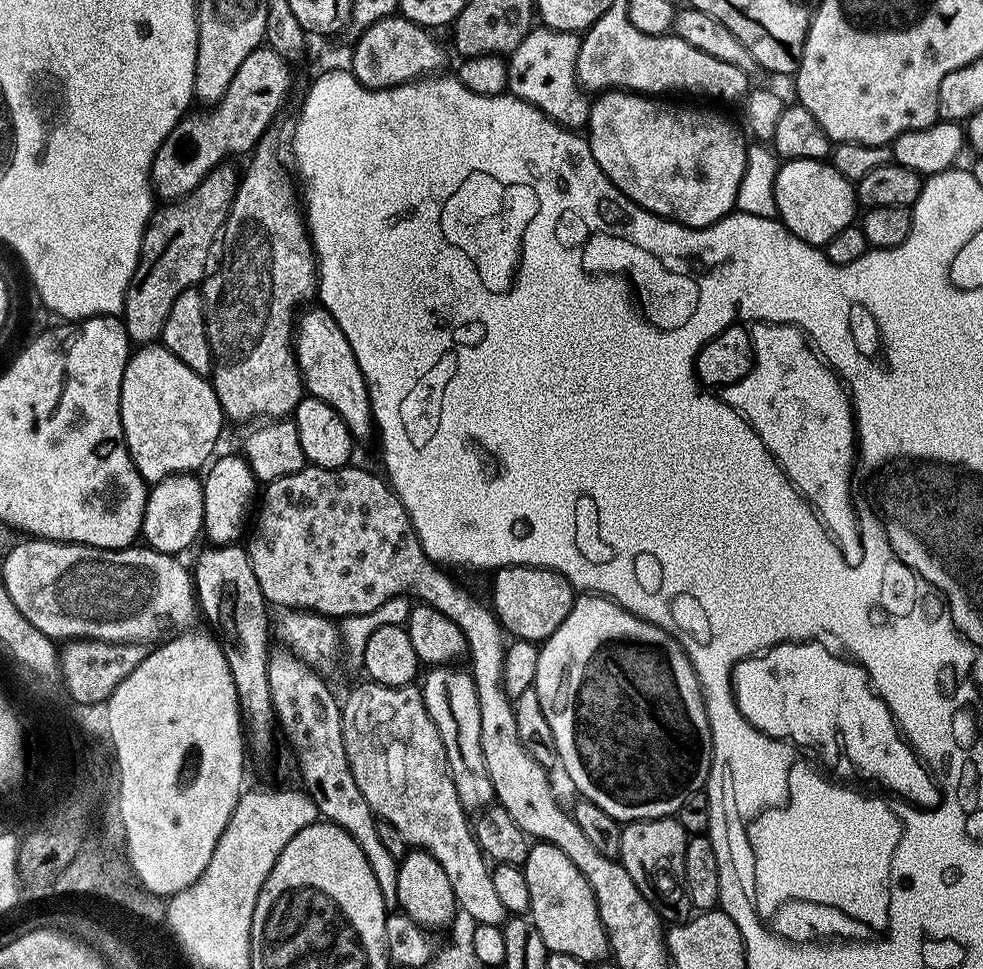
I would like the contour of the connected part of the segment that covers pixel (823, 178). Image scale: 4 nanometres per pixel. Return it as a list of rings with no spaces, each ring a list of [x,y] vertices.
[[[786,160],[783,161],[776,169],[776,181],[773,186],[773,196],[776,199],[776,216],[780,223],[786,225],[792,235],[802,238],[802,242],[807,244],[814,244],[817,246],[823,246],[830,242],[830,238],[834,238],[834,234],[839,234],[841,230],[846,230],[846,226],[850,226],[854,223],[858,216],[858,205],[856,203],[856,189],[853,181],[848,180],[842,174],[838,174],[838,170],[832,167],[831,163],[822,160]]]

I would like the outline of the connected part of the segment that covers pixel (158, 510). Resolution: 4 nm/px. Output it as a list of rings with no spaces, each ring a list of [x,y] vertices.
[[[192,474],[167,476],[149,487],[142,529],[142,540],[147,547],[159,552],[181,554],[202,536],[205,485],[201,481],[199,484],[196,479]]]

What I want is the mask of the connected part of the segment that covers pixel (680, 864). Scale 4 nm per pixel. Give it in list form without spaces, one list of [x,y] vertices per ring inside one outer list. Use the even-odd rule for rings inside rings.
[[[663,816],[653,820],[633,820],[622,827],[622,850],[620,851],[620,865],[634,878],[634,886],[642,890],[642,894],[654,906],[654,910],[661,918],[668,922],[683,922],[689,919],[690,905],[686,890],[686,846],[688,845],[688,831],[681,825],[679,819]]]

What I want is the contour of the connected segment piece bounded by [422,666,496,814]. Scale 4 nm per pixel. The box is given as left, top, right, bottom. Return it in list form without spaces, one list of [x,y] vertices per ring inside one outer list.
[[[432,666],[427,672],[428,677],[422,683],[426,710],[434,726],[438,726],[438,734],[442,734],[450,778],[454,778],[454,790],[458,790],[465,813],[479,813],[495,801],[496,795],[482,754],[480,707],[471,671],[464,669],[463,672],[460,666]]]

